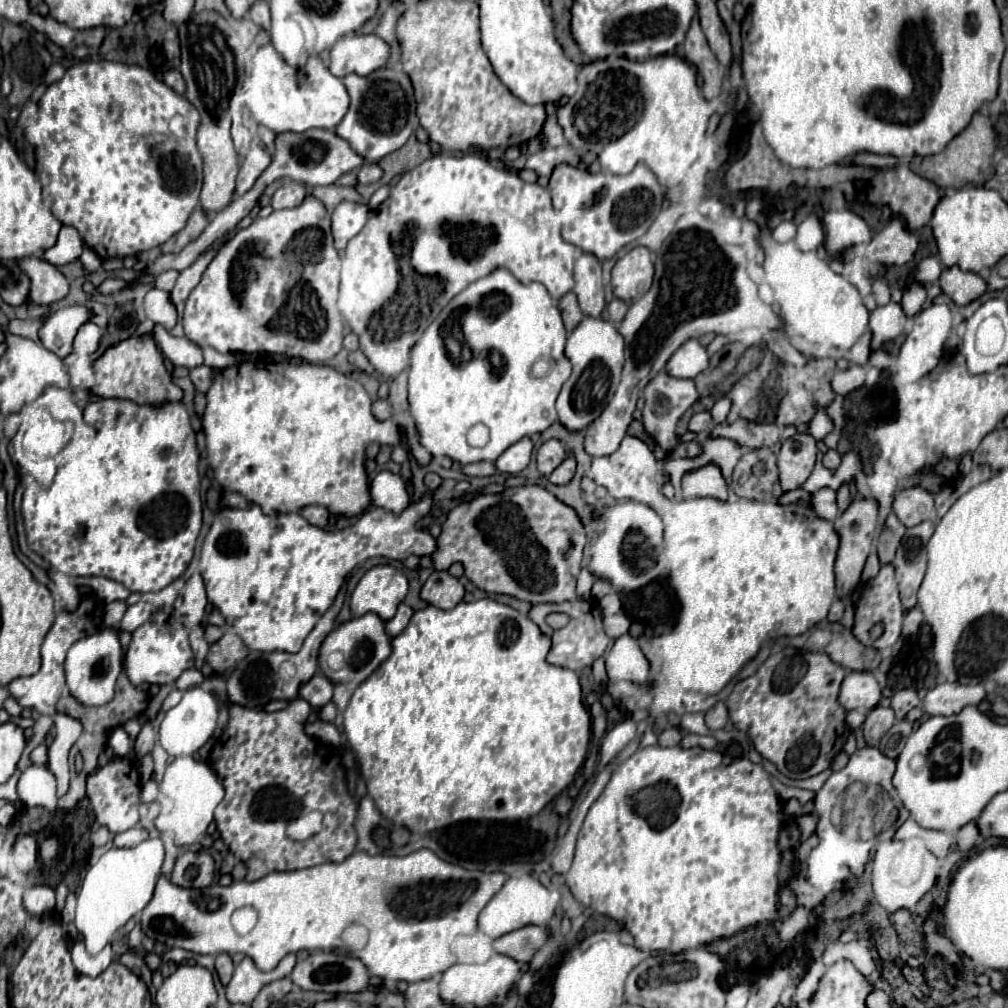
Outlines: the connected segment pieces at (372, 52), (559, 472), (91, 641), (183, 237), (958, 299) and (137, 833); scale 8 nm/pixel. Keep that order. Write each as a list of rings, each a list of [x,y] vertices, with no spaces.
[[[377,4],[377,12],[375,12],[375,16],[373,18],[369,18],[364,25],[366,28],[364,29],[364,34],[355,32],[349,32],[349,34],[345,34],[345,38],[341,38],[341,40],[337,40],[331,48],[327,48],[327,50],[323,50],[323,52],[319,52],[319,54],[311,54],[311,56],[319,56],[321,58],[321,62],[337,76],[337,78],[345,78],[345,76],[349,76],[349,72],[357,72],[359,76],[369,76],[369,72],[375,72],[377,68],[383,68],[385,66],[385,62],[387,62],[387,56],[389,56],[389,48],[387,48],[387,44],[379,38],[379,36],[375,36],[373,34],[372,28],[377,25],[377,18],[379,16],[378,4]]]
[[[569,452],[567,458],[549,474],[549,482],[561,486],[561,484],[567,484],[567,482],[573,478],[573,474],[575,474],[575,458],[573,458],[573,454]]]
[[[101,628],[99,632],[77,640],[65,658],[65,680],[69,694],[83,706],[103,706],[113,698],[115,682],[121,672],[123,648],[117,628]]]
[[[195,208],[193,214],[189,216],[187,226],[185,226],[177,236],[171,238],[167,250],[169,250],[169,252],[179,252],[181,248],[185,248],[189,242],[193,242],[193,240],[205,230],[205,224],[209,224],[207,214],[205,214],[201,208]]]
[[[945,268],[939,276],[939,286],[945,296],[961,306],[973,302],[987,290],[981,276],[973,272],[961,272],[961,268]]]
[[[135,826],[135,828],[127,830],[127,832],[117,834],[117,836],[113,838],[113,844],[115,844],[117,848],[131,848],[131,846],[137,846],[137,844],[139,844],[141,840],[145,840],[145,838],[149,838],[147,830],[141,828],[141,826]]]

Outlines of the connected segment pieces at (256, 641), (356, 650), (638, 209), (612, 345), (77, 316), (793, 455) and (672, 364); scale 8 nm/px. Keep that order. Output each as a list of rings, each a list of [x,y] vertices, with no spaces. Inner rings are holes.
[[[249,506],[245,510],[221,508],[203,540],[199,574],[205,582],[209,602],[225,618],[225,630],[237,634],[249,650],[299,652],[305,636],[335,602],[349,572],[373,556],[405,560],[411,556],[417,532],[419,528],[411,526],[411,520],[395,516],[383,508],[367,510],[355,524],[333,532],[309,524],[297,512],[265,514],[259,506]]]
[[[369,612],[365,616],[359,616],[355,620],[347,620],[347,622],[339,624],[337,628],[333,628],[327,634],[327,638],[323,640],[323,644],[319,648],[319,668],[333,684],[359,686],[373,674],[373,670],[383,660],[389,658],[389,654],[391,654],[391,638],[385,632],[385,622],[377,614]],[[337,652],[343,656],[343,664],[339,668],[331,668],[329,656],[337,654]]]
[[[559,164],[553,170],[551,180],[548,181],[546,188],[551,194],[555,222],[561,226],[561,236],[569,244],[581,248],[583,252],[593,252],[599,260],[613,258],[623,246],[637,240],[647,230],[647,226],[651,222],[649,214],[659,214],[661,202],[663,202],[663,188],[645,164],[637,164],[633,168],[633,172],[627,174],[627,176],[613,176],[609,172],[589,174],[587,170],[567,166],[567,164]]]
[[[585,316],[569,334],[565,356],[571,360],[573,372],[557,398],[557,414],[559,422],[569,430],[583,430],[585,424],[591,424],[605,410],[605,404],[609,404],[617,390],[623,370],[623,336],[611,322]]]
[[[83,304],[61,308],[43,320],[39,328],[39,340],[47,350],[57,354],[59,358],[65,358],[73,350],[73,338],[77,330],[83,324],[87,324],[91,318],[93,318],[93,310]]]
[[[797,432],[781,444],[779,478],[781,488],[795,490],[811,474],[817,460],[817,442],[809,432]]]
[[[687,340],[673,352],[669,362],[665,364],[665,370],[673,378],[695,378],[699,372],[703,372],[709,364],[707,350],[695,340]]]

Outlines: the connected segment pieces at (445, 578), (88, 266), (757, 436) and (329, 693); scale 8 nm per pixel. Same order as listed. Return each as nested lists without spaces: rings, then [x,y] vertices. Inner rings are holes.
[[[449,572],[431,574],[421,588],[421,598],[427,604],[433,604],[433,606],[443,608],[443,610],[455,608],[461,602],[463,594],[465,594],[465,588]]]
[[[83,246],[83,252],[81,252],[79,262],[83,264],[83,270],[85,272],[95,272],[95,270],[101,268],[101,258],[89,246]]]
[[[739,418],[733,424],[715,426],[713,436],[735,438],[739,444],[745,444],[749,448],[759,448],[759,446],[771,446],[779,440],[779,426],[777,424],[757,424],[757,422]]]
[[[315,674],[309,682],[305,682],[301,686],[299,696],[303,700],[307,700],[311,704],[311,708],[323,708],[327,702],[331,702],[333,698],[333,684],[329,680],[325,680],[325,676]]]

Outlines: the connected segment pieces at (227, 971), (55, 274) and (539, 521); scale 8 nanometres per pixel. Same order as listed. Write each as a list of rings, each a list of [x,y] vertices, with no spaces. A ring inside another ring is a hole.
[[[219,954],[217,960],[215,960],[215,970],[217,970],[217,976],[221,980],[223,986],[227,986],[227,982],[231,980],[233,976],[233,962],[231,962],[231,956],[229,954]]]
[[[23,258],[19,260],[21,272],[31,280],[29,302],[31,304],[51,304],[67,296],[69,282],[67,278],[47,260],[41,258]]]
[[[529,484],[503,494],[481,494],[471,502],[455,506],[441,526],[437,550],[431,554],[431,558],[435,570],[447,570],[453,562],[461,562],[465,576],[485,592],[509,594],[531,604],[543,604],[575,600],[575,582],[581,570],[583,546],[585,530],[575,510],[557,500],[545,488]]]

